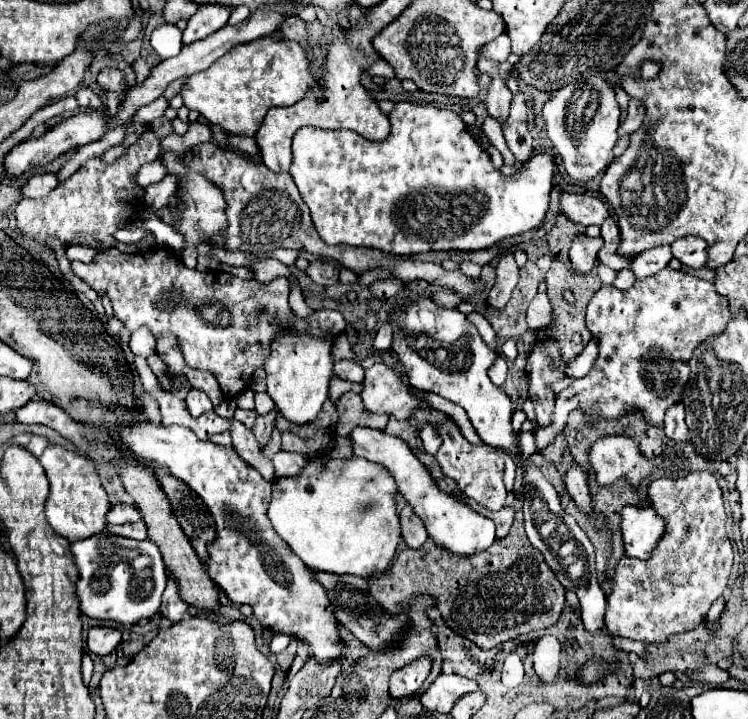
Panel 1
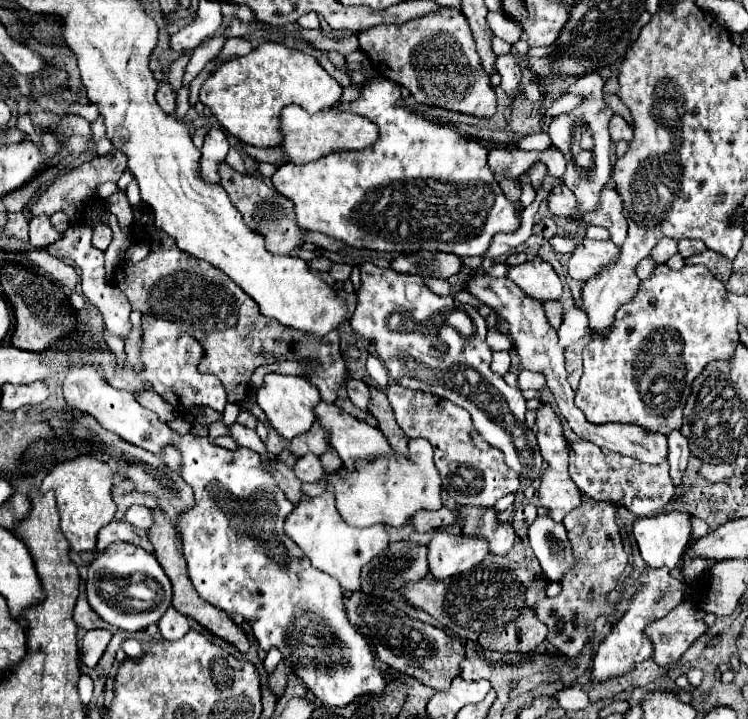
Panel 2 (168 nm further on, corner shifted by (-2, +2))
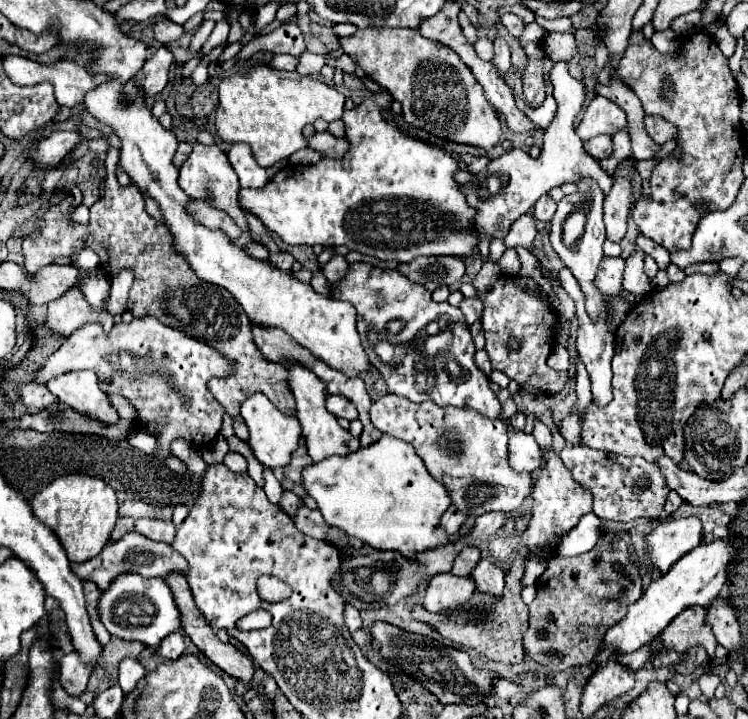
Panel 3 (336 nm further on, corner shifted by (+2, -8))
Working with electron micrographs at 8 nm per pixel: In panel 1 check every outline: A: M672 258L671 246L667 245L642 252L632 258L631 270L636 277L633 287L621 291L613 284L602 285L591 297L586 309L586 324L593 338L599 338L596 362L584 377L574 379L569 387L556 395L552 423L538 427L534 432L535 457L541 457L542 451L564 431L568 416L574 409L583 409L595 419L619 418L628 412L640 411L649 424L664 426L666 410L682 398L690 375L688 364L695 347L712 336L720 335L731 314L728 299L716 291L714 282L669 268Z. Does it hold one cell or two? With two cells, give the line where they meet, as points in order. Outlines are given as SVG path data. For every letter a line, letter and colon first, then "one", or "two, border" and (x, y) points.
A: two, border (668, 266), (647, 278), (636, 281)

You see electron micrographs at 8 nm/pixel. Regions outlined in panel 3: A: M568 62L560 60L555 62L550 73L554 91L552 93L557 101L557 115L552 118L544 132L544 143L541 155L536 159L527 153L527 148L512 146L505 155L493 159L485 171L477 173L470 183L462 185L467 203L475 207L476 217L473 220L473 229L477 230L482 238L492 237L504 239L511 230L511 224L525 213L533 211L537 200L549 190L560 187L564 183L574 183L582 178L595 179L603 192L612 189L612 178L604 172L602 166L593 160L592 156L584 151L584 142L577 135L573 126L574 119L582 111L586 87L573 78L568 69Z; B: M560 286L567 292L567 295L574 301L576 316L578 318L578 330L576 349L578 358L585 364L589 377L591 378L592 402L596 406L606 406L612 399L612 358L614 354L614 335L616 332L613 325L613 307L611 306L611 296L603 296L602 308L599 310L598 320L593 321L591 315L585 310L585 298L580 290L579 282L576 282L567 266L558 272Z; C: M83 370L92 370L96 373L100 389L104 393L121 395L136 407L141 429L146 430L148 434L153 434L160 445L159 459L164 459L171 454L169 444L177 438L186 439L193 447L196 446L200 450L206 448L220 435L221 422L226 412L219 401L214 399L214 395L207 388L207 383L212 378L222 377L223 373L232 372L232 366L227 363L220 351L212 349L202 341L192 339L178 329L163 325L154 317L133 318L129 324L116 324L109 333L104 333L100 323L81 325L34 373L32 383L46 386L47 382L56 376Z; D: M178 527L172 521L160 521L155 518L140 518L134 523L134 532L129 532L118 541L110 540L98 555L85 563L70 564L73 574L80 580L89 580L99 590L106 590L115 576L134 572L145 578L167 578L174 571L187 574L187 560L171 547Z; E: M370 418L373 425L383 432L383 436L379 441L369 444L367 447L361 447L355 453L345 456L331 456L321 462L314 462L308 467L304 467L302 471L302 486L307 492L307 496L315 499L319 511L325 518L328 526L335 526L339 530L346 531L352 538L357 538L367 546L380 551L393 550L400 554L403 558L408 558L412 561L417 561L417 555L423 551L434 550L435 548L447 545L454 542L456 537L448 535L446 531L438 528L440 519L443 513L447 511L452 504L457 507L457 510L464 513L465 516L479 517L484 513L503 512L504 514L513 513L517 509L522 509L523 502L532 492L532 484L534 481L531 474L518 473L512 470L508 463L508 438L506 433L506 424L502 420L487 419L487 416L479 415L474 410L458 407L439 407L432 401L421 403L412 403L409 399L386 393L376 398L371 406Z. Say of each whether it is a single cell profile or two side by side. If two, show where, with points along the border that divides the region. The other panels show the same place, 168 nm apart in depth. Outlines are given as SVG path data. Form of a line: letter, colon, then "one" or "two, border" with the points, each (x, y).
A: one
B: one
C: one
D: two, border (134, 532), (143, 534), (153, 540), (170, 544)
E: two, border (384, 434), (405, 440), (414, 448), (426, 470), (446, 490), (452, 503)

